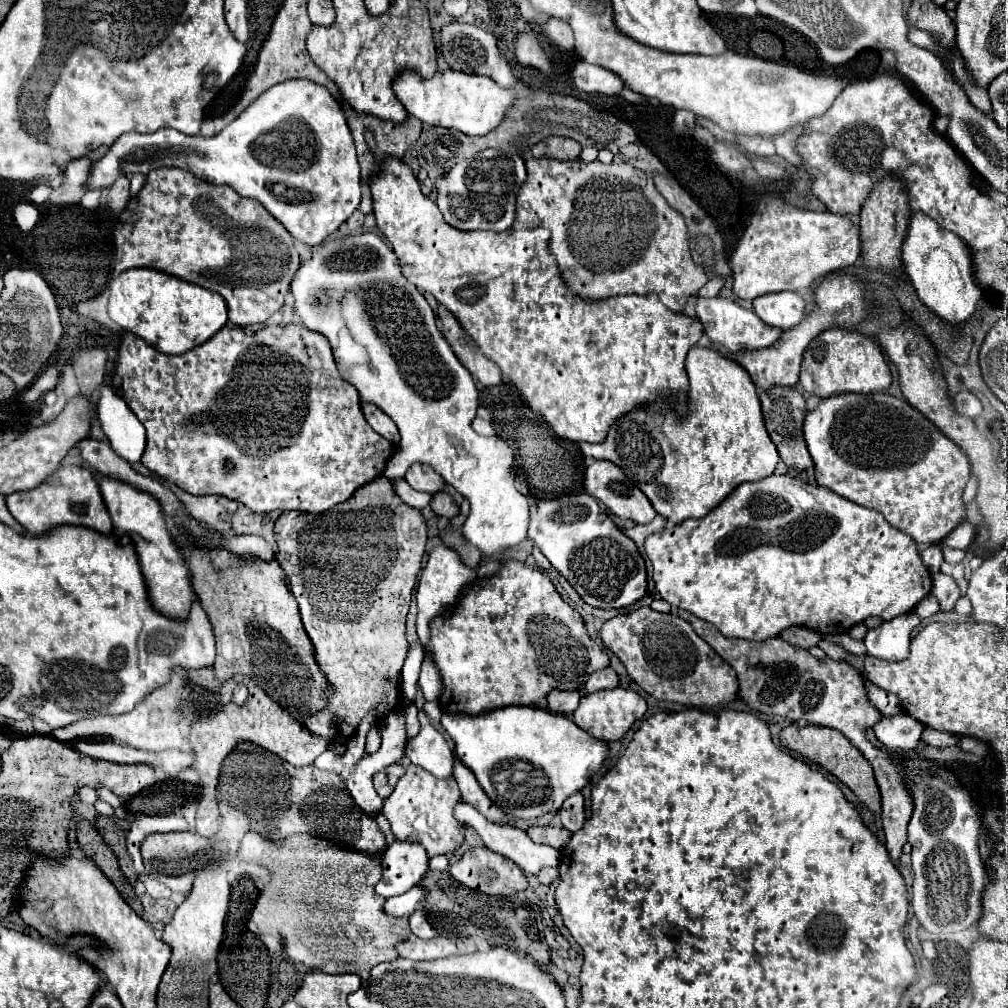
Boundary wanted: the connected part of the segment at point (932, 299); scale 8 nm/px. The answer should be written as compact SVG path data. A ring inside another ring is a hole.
M911 214L909 238L905 238L903 250L903 264L917 290L919 300L943 322L953 326L963 324L977 312L983 292L975 284L971 274L969 248L957 234L941 228L925 214Z

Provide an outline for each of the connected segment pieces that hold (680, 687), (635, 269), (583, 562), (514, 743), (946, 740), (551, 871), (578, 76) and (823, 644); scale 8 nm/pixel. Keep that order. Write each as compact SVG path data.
M651 608L619 614L603 624L601 640L619 656L627 674L653 698L685 706L723 706L737 698L733 668L677 614L661 614Z
M531 158L525 166L529 170L529 182L521 186L521 194L517 196L517 222L513 224L513 230L529 226L549 228L549 248L557 256L561 276L581 298L601 300L627 292L657 292L659 296L665 294L667 306L673 312L681 312L687 304L687 298L697 294L697 290L707 282L705 272L693 262L689 254L685 220L665 202L653 180L641 170L617 162L611 162L609 166L601 162L583 164L579 158L569 162L553 162L553 158Z
M587 494L555 500L529 498L529 538L585 602L595 608L613 610L633 606L647 594L647 570L635 542L627 538L607 514L603 514L595 498L589 498Z
M505 706L479 716L443 714L441 724L455 742L457 758L475 774L485 794L505 814L511 814L521 820L557 812L565 802L565 798L569 798L571 794L579 792L583 786L589 784L593 774L601 768L603 760L609 756L609 748L605 746L605 742L589 738L589 734L585 734L571 718L533 706Z
M929 726L923 730L921 740L923 740L925 744L929 744L929 746L937 746L937 748L953 746L953 744L957 744L957 742L959 742L959 738L957 738L957 736L951 736L951 734L947 734L947 732L939 732L939 730L929 728Z
M541 868L541 870L537 872L537 880L539 880L541 884L545 884L545 886L553 884L557 878L559 878L559 868Z
M577 62L571 70L573 74L573 90L577 92L599 92L599 94L615 94L619 90L623 90L623 82L621 78L617 78L615 74L611 74L609 70L601 68L601 66L593 66L587 62Z
M821 640L818 643L818 647L829 656L829 658L833 658L833 660L845 660L845 656L847 656L847 650L843 650L841 646L837 646L837 644L833 644L833 642L827 642L827 640Z

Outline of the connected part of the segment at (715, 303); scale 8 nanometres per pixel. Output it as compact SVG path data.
M699 298L697 300L697 318L703 324L705 334L713 344L719 348L725 348L727 352L735 354L741 350L757 350L757 348L767 348L771 346L779 336L781 330L771 330L771 326L765 326L755 312L741 308L733 300L727 298Z

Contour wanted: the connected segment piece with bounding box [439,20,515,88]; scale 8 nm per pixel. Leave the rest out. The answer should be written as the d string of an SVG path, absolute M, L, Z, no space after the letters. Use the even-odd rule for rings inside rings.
M455 20L455 22L449 22L441 28L439 42L441 42L441 56L449 64L451 70L489 76L503 88L513 88L515 86L515 76L513 76L507 60L501 56L499 48L497 48L497 40L491 32L487 32L479 26Z

